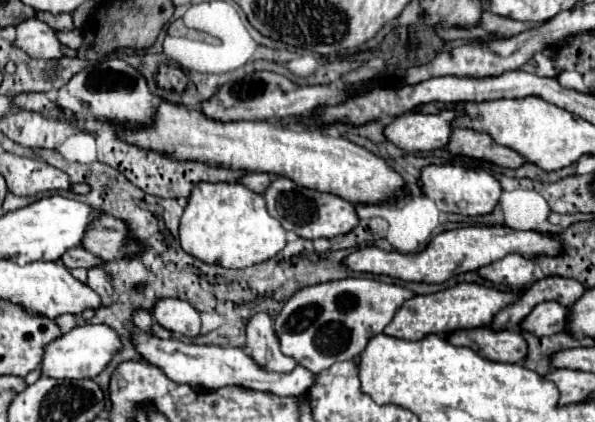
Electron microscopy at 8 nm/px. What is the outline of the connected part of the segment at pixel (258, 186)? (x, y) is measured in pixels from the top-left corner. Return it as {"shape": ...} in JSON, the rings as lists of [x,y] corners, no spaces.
{"shape":[[[249,171],[241,179],[237,179],[237,183],[243,183],[253,193],[263,193],[267,189],[267,185],[271,183],[271,177],[267,173],[251,173]]]}

